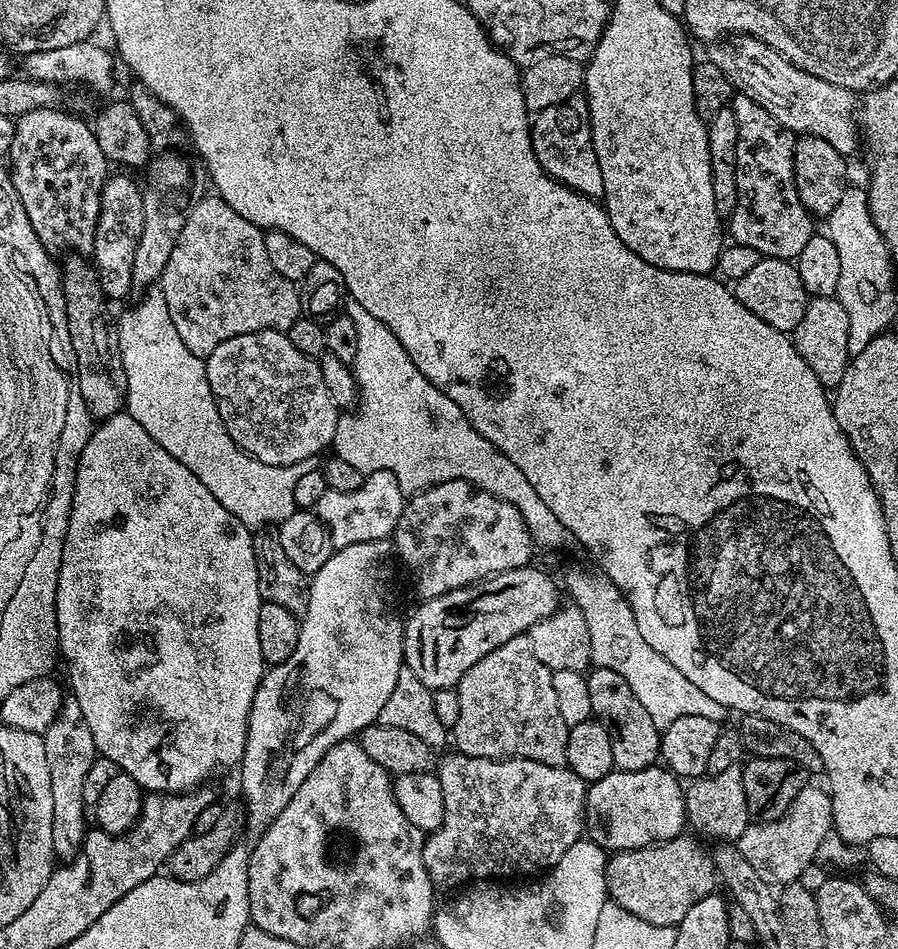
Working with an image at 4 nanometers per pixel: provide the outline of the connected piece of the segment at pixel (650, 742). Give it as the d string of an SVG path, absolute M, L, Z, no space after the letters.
M599 666L593 667L587 673L587 678L592 714L602 726L606 726L606 734L610 734L610 747L614 749L616 768L621 772L633 772L653 767L661 759L662 732L654 726L654 718L650 718L650 713L642 707L642 702L634 698L626 678L622 678L622 674L617 674L615 670Z

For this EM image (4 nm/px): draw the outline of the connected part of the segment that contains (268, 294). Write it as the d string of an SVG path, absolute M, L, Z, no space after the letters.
M215 194L193 203L186 226L182 226L182 234L178 234L178 246L174 246L174 254L170 254L170 262L166 262L164 273L160 275L158 291L166 298L178 338L186 342L190 354L201 358L207 358L214 346L226 342L226 338L238 338L238 334L254 334L262 330L287 332L302 316L297 285L274 270L266 255L264 232L254 226L254 222L246 222L238 210Z

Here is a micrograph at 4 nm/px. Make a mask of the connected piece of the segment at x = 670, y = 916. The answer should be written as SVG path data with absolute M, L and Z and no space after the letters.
M681 834L659 844L626 850L622 854L626 858L626 895L615 903L656 926L680 924L694 902L702 902L702 898L713 895L718 888L716 866L703 846L695 835Z

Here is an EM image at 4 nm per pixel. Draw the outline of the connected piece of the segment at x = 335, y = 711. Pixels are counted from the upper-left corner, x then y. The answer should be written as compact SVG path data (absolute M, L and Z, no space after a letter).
M388 540L354 542L354 546L335 549L332 557L326 562L326 566L322 566L322 570L311 573L308 586L308 605L306 606L306 614L300 622L298 646L294 650L294 654L290 654L290 658L286 658L286 662L273 664L265 671L258 690L254 694L252 713L248 716L248 742L244 747L244 759L240 761L238 771L240 771L240 792L244 795L242 808L246 813L246 826L248 822L248 828L253 832L253 837L263 836L264 831L276 821L278 814L282 814L282 810L286 810L290 798L294 798L294 794L298 794L298 786L302 786L302 782L306 782L306 778L312 773L314 766L318 766L318 762L329 750L343 740L353 739L363 728L377 723L380 719L382 706L386 706L386 698L390 698L390 690L394 690L394 682L398 682L398 674L404 664L405 621L399 620L388 609L388 600L384 597L384 563L387 562L388 556L390 560L393 552L393 545Z

